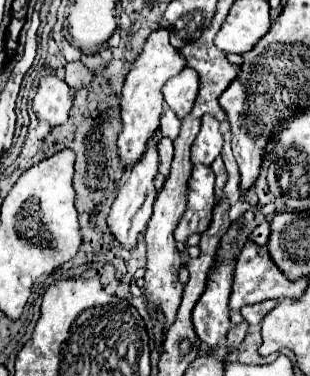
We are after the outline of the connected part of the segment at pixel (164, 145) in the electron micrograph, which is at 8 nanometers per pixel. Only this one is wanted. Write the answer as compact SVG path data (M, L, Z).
M161 139L159 141L159 175L155 179L155 187L161 191L163 189L163 183L167 181L167 173L171 169L171 159L173 159L173 143L171 139Z

